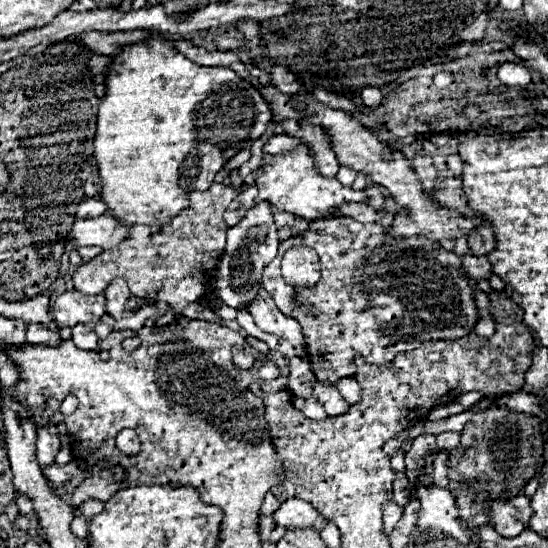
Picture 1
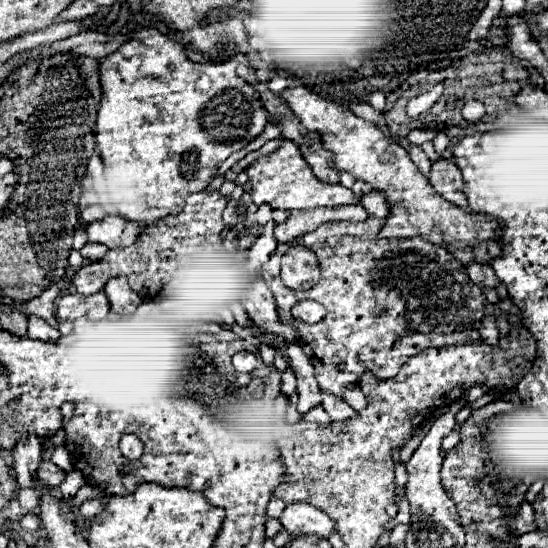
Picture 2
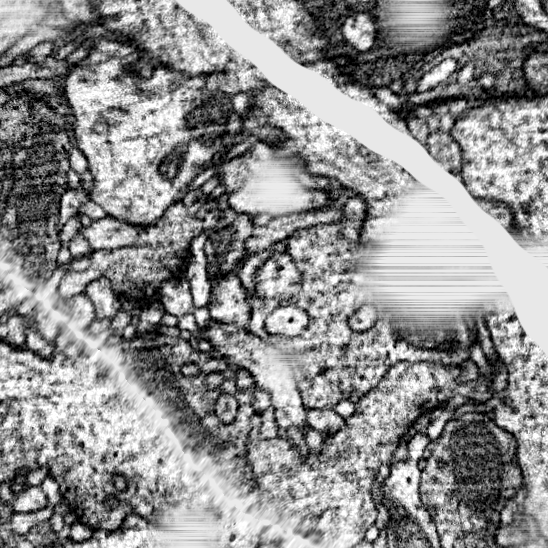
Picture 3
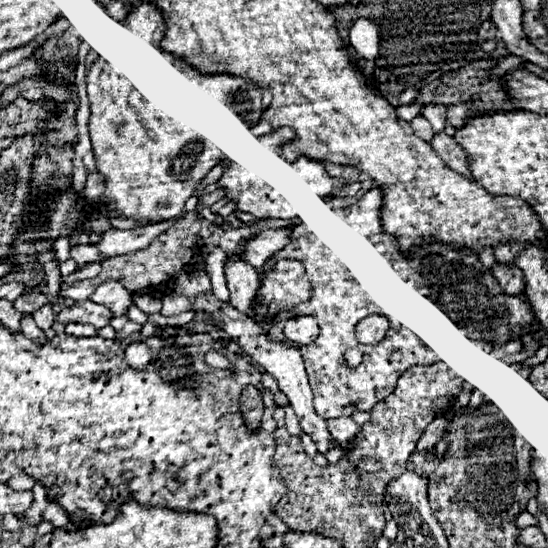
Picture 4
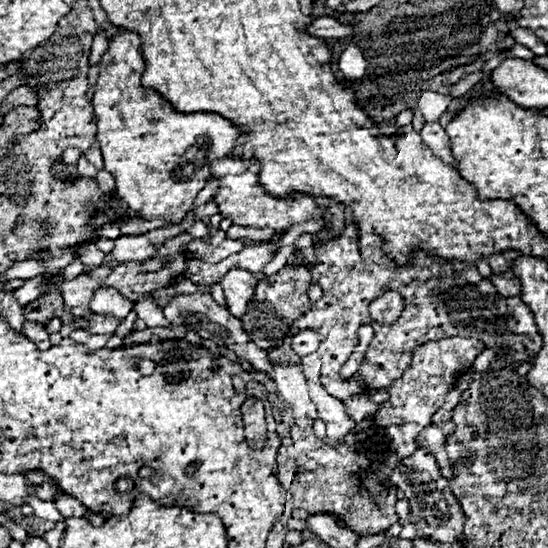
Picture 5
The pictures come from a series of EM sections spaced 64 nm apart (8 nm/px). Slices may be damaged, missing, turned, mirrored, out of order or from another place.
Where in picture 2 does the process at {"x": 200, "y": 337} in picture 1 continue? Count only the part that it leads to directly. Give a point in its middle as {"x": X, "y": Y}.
{"x": 201, "y": 431}

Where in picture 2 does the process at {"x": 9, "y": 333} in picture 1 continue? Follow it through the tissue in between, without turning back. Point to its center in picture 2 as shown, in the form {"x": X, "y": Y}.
{"x": 10, "y": 319}

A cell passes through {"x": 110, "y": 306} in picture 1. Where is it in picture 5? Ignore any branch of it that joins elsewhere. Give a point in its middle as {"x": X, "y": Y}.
{"x": 107, "y": 302}

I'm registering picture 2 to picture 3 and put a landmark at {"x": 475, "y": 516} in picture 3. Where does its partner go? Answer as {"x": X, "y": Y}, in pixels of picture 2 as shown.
{"x": 502, "y": 502}

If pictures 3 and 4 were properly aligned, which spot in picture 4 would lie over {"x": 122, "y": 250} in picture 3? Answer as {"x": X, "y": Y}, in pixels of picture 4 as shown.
{"x": 133, "y": 254}

